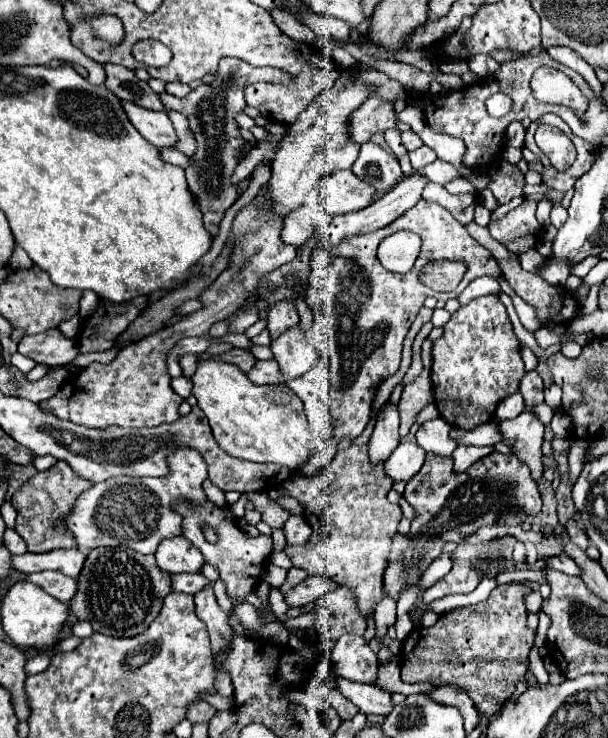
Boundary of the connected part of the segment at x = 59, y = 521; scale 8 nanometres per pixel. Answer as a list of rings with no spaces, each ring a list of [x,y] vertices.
[[[56,461],[48,471],[40,471],[34,477],[30,477],[12,495],[12,503],[18,511],[16,531],[26,541],[30,553],[48,553],[54,549],[72,549],[72,547],[76,549],[78,547],[74,541],[74,535],[66,529],[64,517],[70,515],[78,495],[86,491],[88,487],[90,487],[90,481],[74,475],[66,461]]]

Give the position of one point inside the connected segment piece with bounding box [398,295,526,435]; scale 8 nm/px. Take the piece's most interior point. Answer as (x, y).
(477, 362)

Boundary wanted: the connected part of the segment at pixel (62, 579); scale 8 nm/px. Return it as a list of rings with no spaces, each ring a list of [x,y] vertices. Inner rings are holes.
[[[40,571],[40,573],[30,573],[24,577],[24,581],[30,581],[38,587],[42,587],[48,595],[56,597],[62,603],[68,603],[76,589],[78,589],[78,581],[72,577],[62,575],[60,571]]]

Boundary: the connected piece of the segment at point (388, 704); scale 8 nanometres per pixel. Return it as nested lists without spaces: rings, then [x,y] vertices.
[[[336,677],[336,689],[366,715],[374,713],[374,715],[386,717],[394,707],[390,693],[382,691],[376,685],[364,685],[364,683],[354,683],[354,681],[346,681],[342,677]]]

